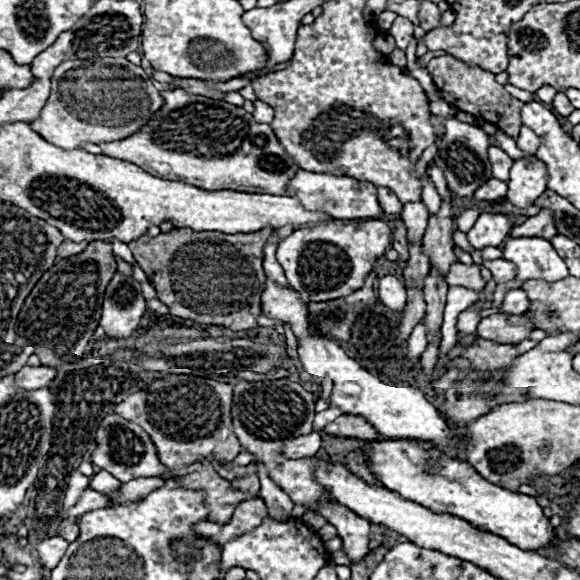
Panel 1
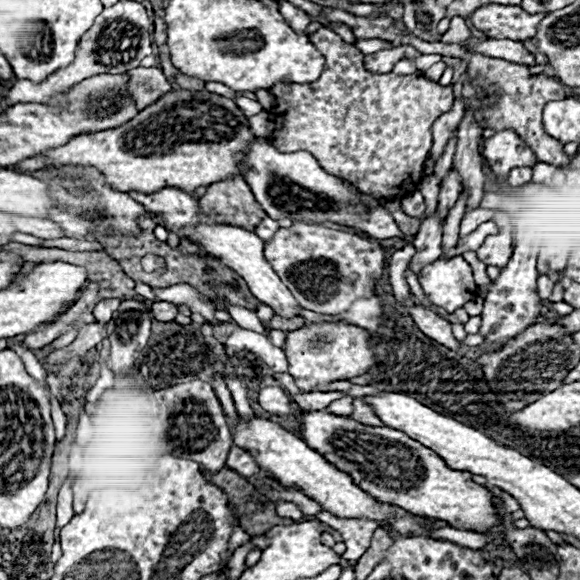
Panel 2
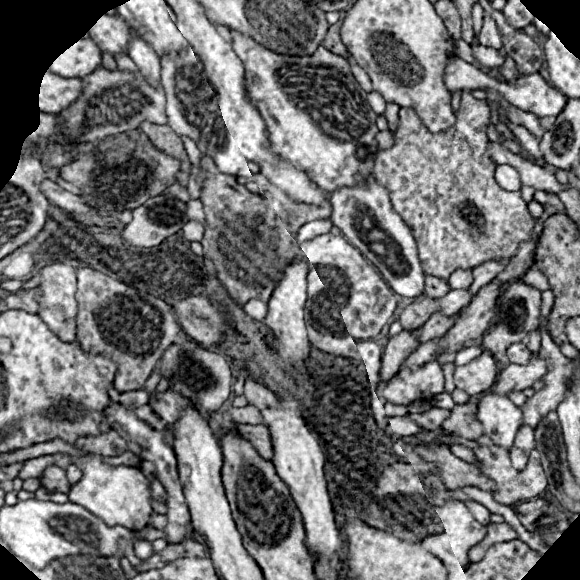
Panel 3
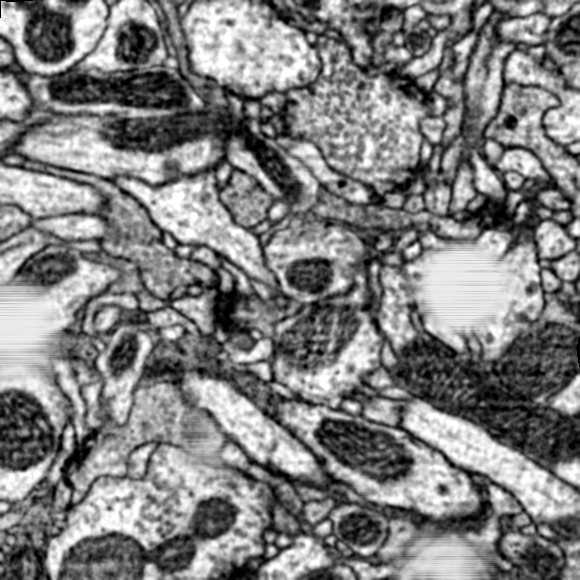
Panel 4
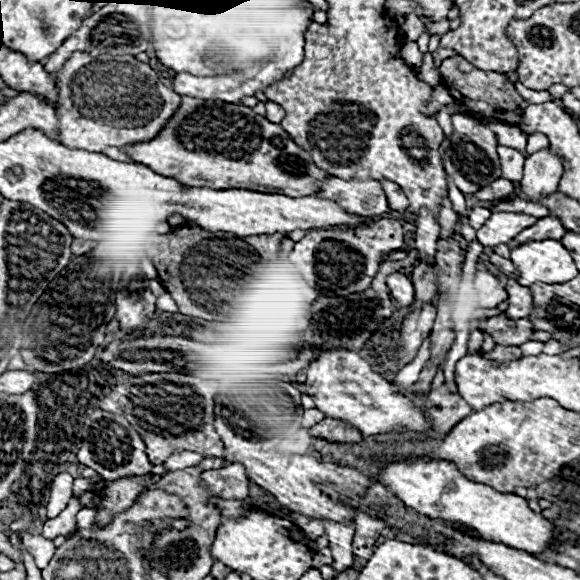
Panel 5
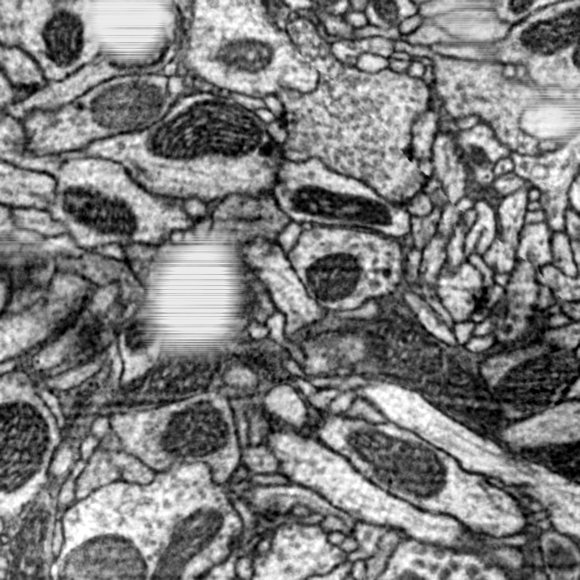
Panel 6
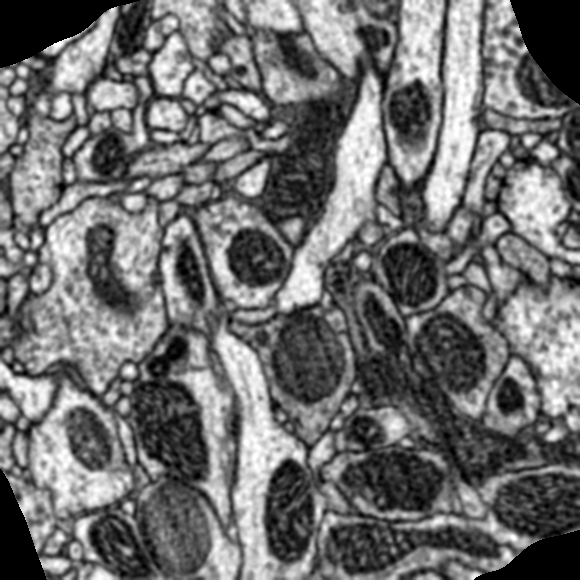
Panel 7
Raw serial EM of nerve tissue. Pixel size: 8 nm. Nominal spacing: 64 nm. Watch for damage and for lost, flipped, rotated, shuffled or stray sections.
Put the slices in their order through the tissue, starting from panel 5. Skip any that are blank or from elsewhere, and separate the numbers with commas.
5, 1, 7, 3, 6, 2, 4

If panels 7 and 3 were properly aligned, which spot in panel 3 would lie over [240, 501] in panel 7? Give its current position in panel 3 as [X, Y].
[239, 69]

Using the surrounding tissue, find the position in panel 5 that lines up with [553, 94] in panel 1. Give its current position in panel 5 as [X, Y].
[564, 95]

